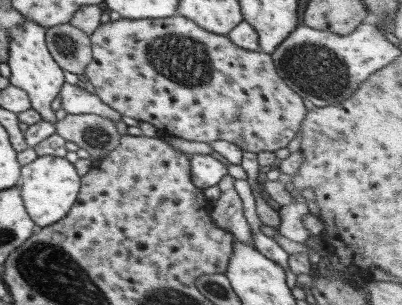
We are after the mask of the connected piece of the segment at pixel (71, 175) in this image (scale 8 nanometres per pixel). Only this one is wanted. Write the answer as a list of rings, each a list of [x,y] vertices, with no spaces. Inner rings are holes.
[[[37,156],[33,161],[21,166],[19,171],[19,193],[25,211],[36,229],[46,227],[66,216],[79,191],[79,176],[72,163],[64,157]]]

